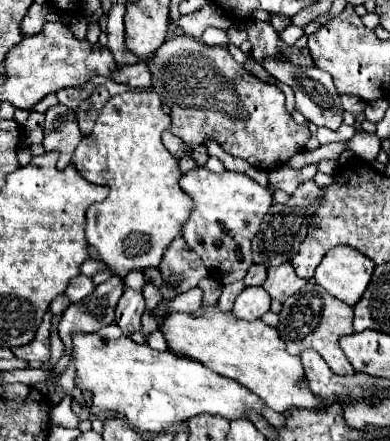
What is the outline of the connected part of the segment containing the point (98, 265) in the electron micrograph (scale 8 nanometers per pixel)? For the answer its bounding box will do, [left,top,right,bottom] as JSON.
[81,259,107,277]

